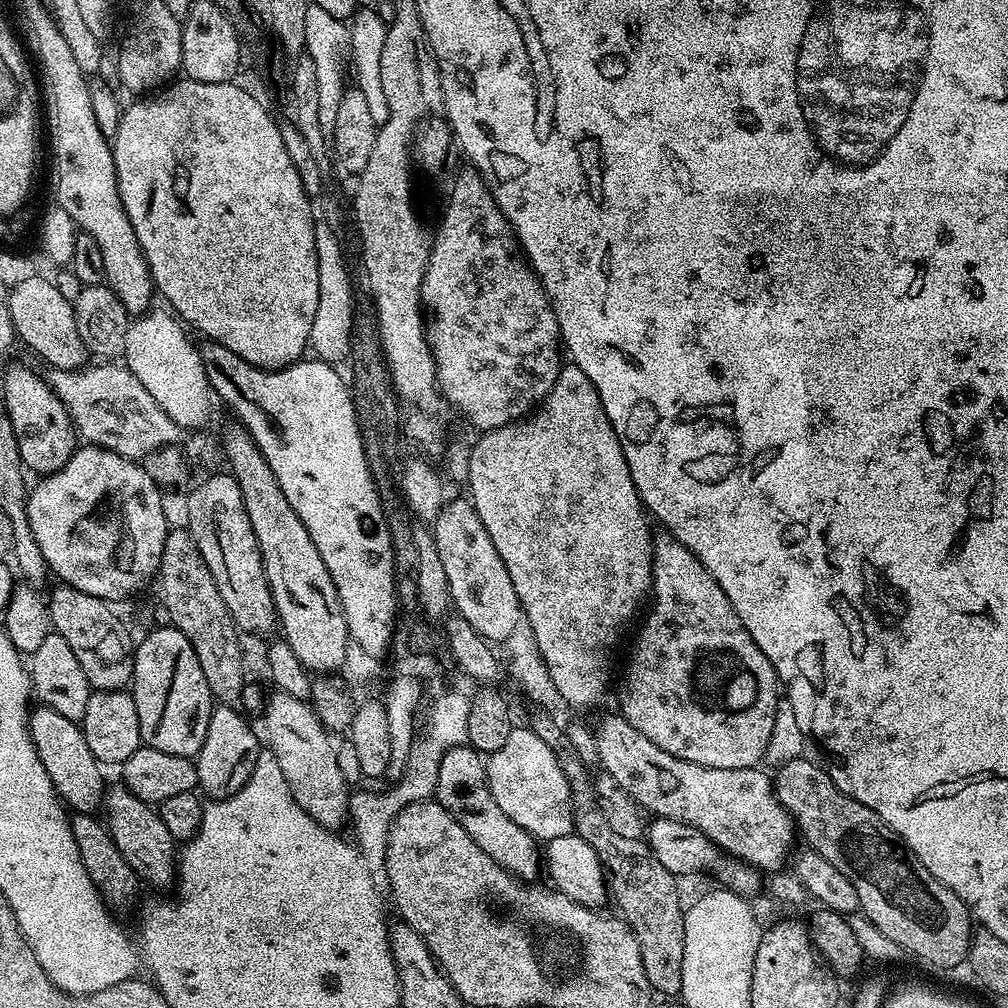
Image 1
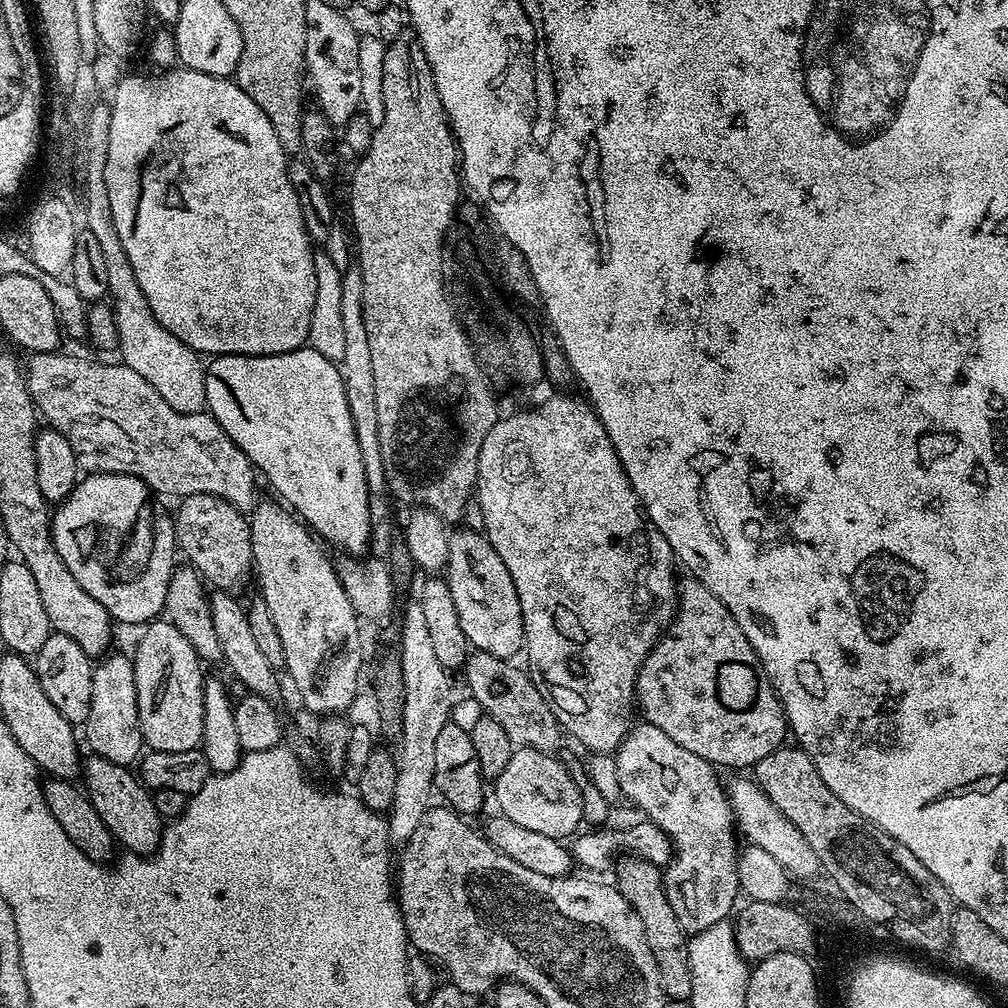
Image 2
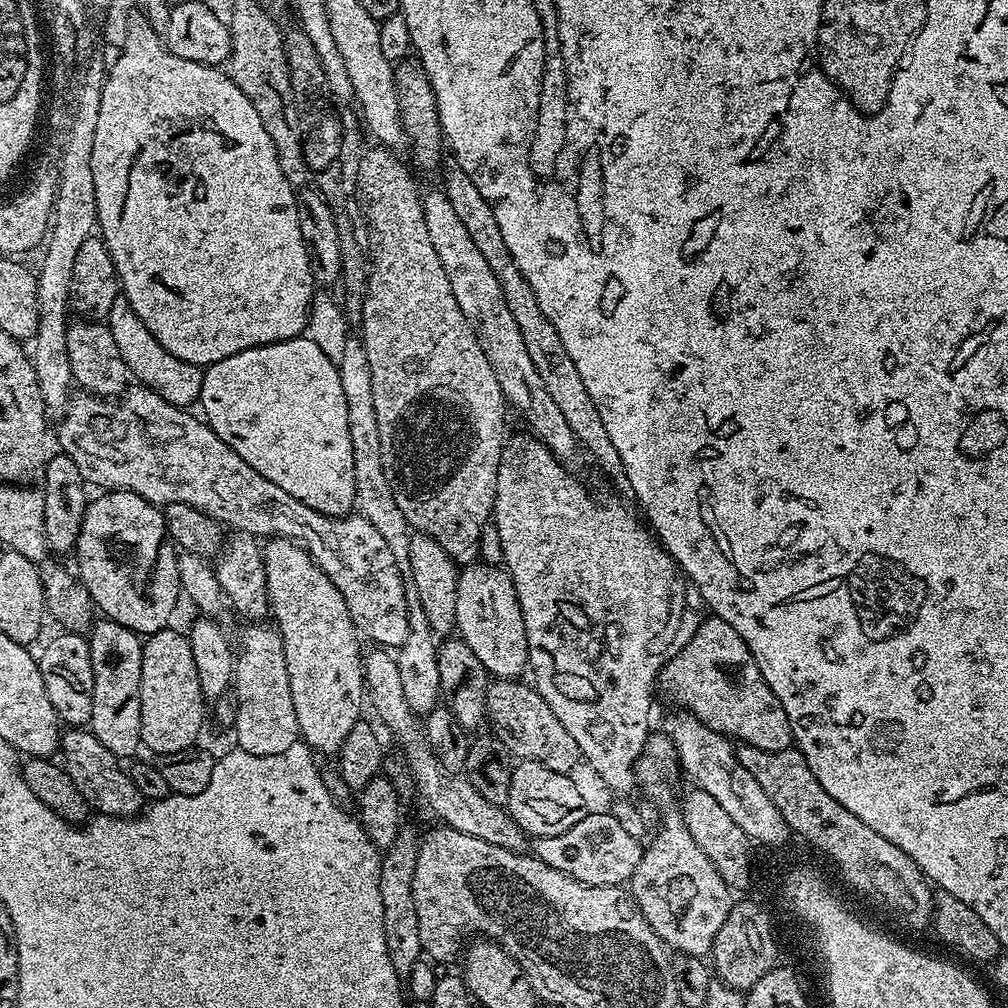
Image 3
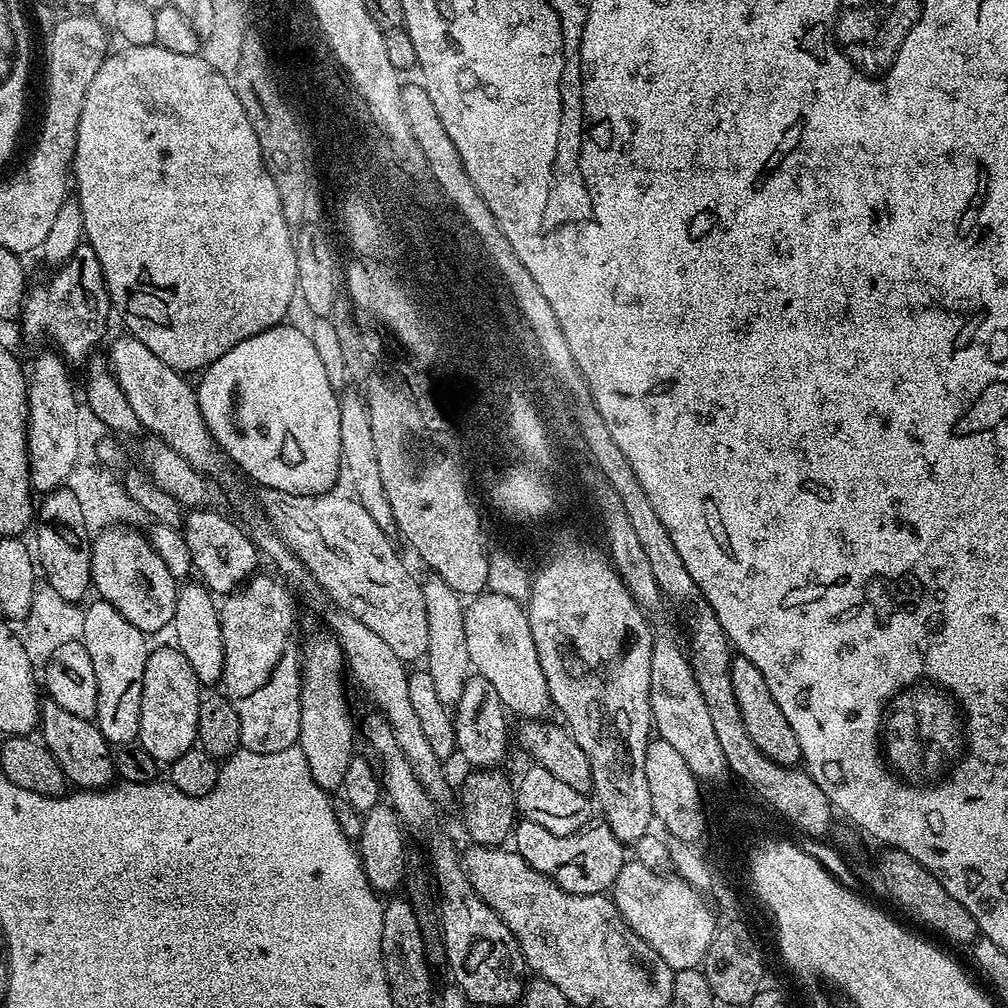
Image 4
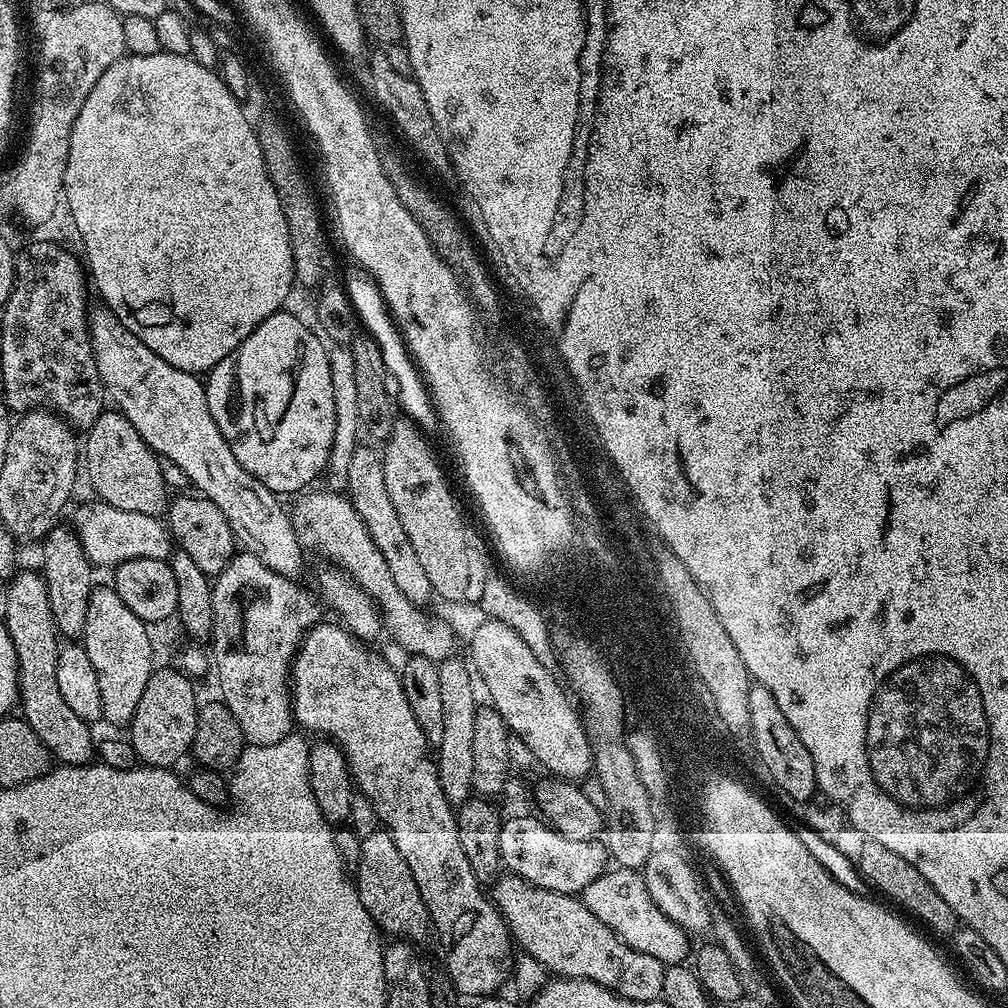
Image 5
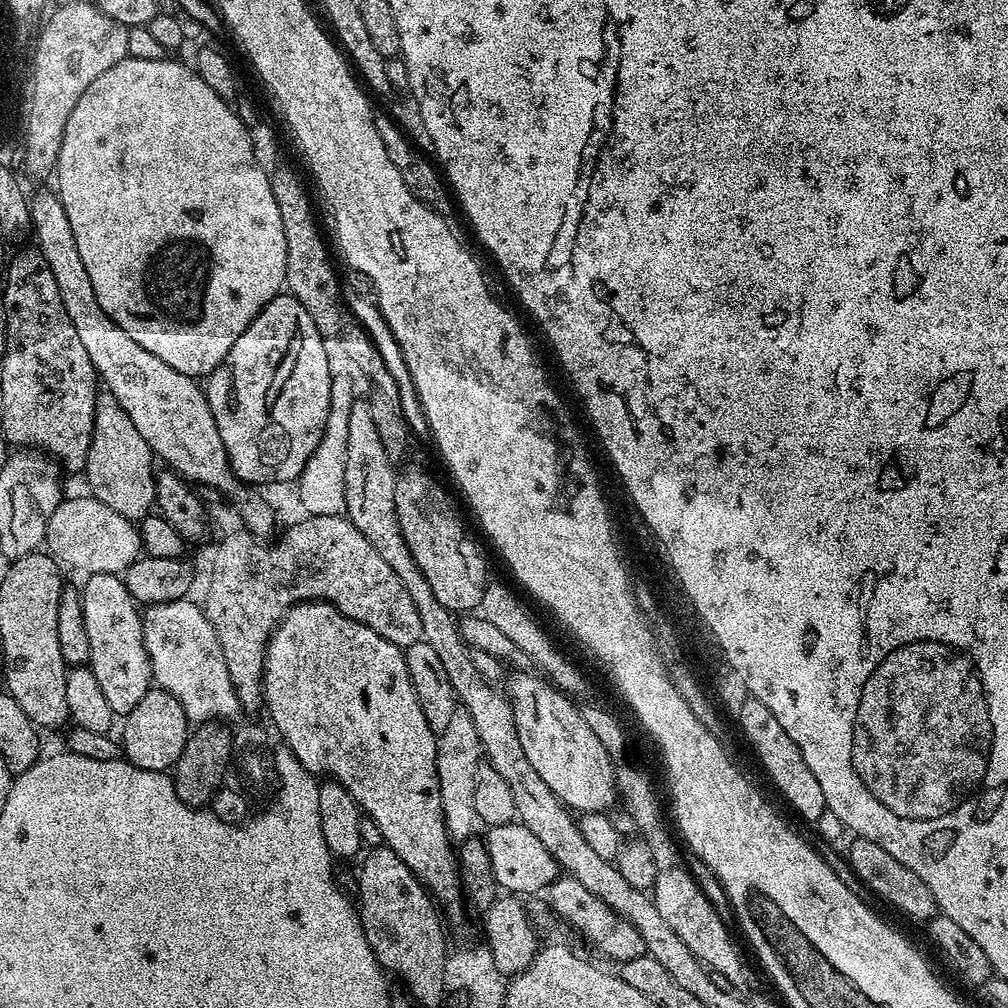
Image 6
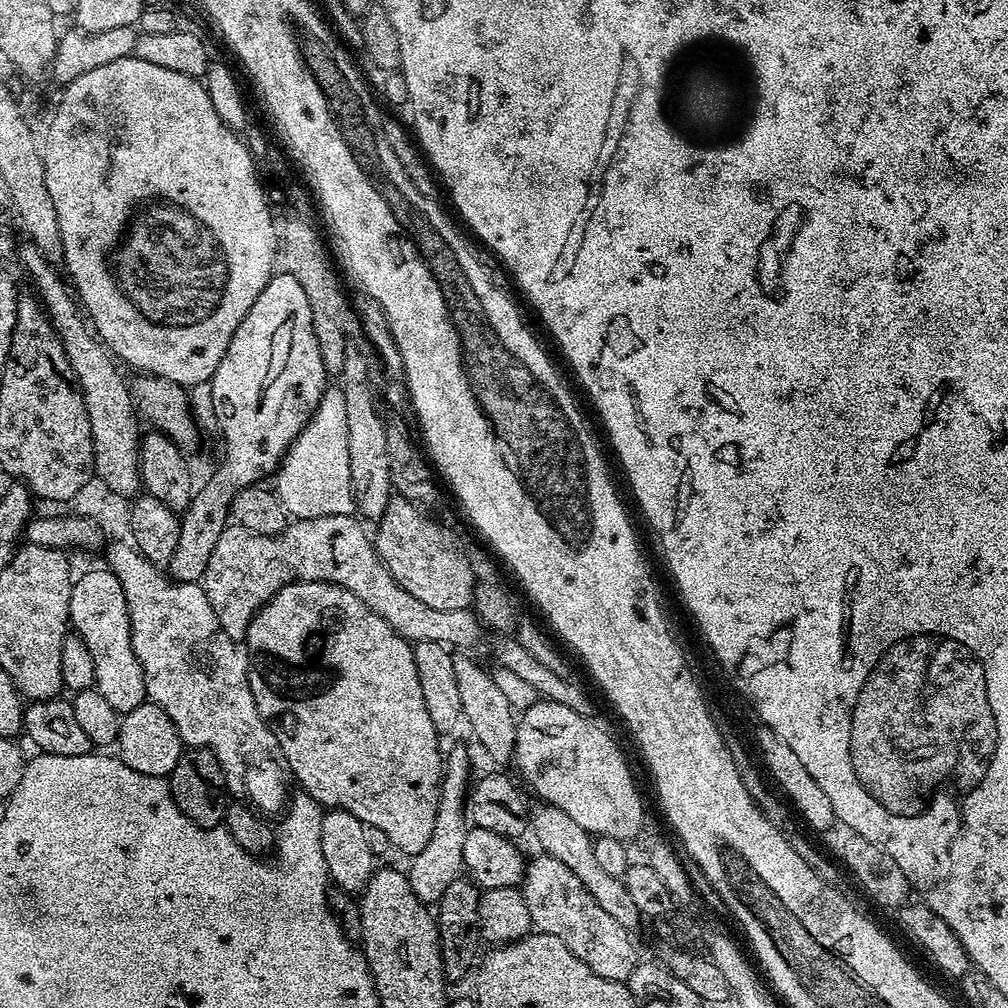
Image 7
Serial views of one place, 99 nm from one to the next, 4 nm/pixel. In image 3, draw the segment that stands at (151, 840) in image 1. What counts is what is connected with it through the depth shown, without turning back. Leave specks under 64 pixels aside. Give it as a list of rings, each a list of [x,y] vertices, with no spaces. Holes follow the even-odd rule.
[[[69,727],[61,735],[58,756],[66,774],[70,774],[70,779],[74,781],[74,786],[78,786],[78,794],[86,798],[89,809],[105,816],[131,818],[145,807],[146,801],[140,795],[138,786],[134,786],[128,777],[127,767],[122,763],[121,757],[110,754],[110,750],[106,750],[106,746],[102,746],[102,742],[98,742],[98,738],[87,727]]]

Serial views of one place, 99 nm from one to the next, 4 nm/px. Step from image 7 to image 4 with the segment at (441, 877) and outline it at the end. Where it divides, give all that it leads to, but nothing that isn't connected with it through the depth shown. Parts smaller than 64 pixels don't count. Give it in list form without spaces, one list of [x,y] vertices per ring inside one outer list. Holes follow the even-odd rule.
[[[435,574],[423,577],[420,585],[425,603],[427,625],[429,626],[429,646],[426,655],[426,671],[434,678],[434,690],[438,698],[449,706],[455,706],[462,698],[462,686],[473,671],[470,654],[466,650],[466,626],[464,625],[465,601],[460,593],[454,591],[442,578]]]

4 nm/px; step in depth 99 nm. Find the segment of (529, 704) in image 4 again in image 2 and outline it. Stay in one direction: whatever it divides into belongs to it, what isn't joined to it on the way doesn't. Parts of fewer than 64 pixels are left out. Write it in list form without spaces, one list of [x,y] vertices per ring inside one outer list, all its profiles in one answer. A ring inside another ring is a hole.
[[[464,528],[449,535],[446,581],[454,598],[454,610],[458,610],[458,622],[462,622],[462,634],[466,634],[469,645],[475,651],[511,661],[512,655],[524,648],[522,606],[510,570],[506,570],[502,558],[498,558],[498,550],[490,546],[483,531],[471,532]]]

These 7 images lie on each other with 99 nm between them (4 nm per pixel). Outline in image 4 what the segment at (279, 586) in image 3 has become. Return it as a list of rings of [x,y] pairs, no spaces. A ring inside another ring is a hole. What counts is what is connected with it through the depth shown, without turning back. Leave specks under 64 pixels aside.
[[[312,636],[302,644],[302,663],[300,666],[300,738],[298,747],[306,754],[306,762],[310,765],[310,774],[314,774],[314,782],[320,789],[332,794],[342,786],[342,778],[346,778],[346,766],[354,755],[352,739],[356,732],[352,729],[352,716],[348,713],[348,696],[344,693],[344,676],[346,680],[346,665],[340,644],[335,636]]]

